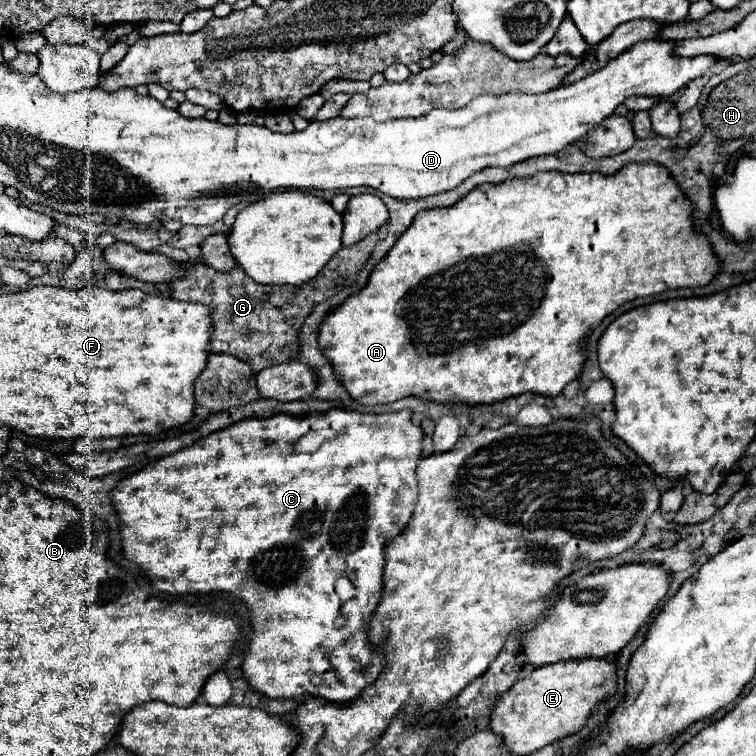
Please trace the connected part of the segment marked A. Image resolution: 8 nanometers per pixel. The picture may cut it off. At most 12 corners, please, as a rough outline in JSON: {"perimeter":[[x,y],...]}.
{"perimeter":[[660,164],[416,214],[318,348],[364,404],[558,396],[718,272]]}

